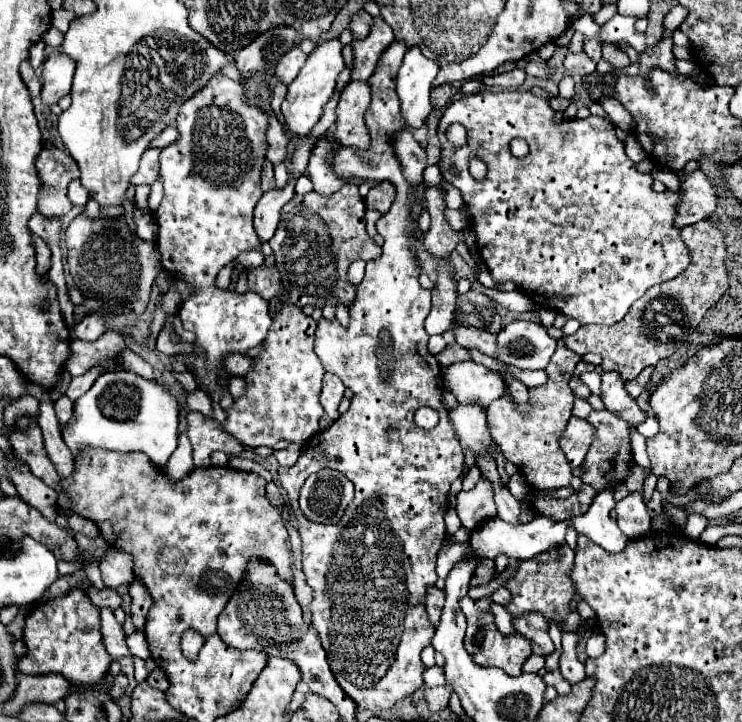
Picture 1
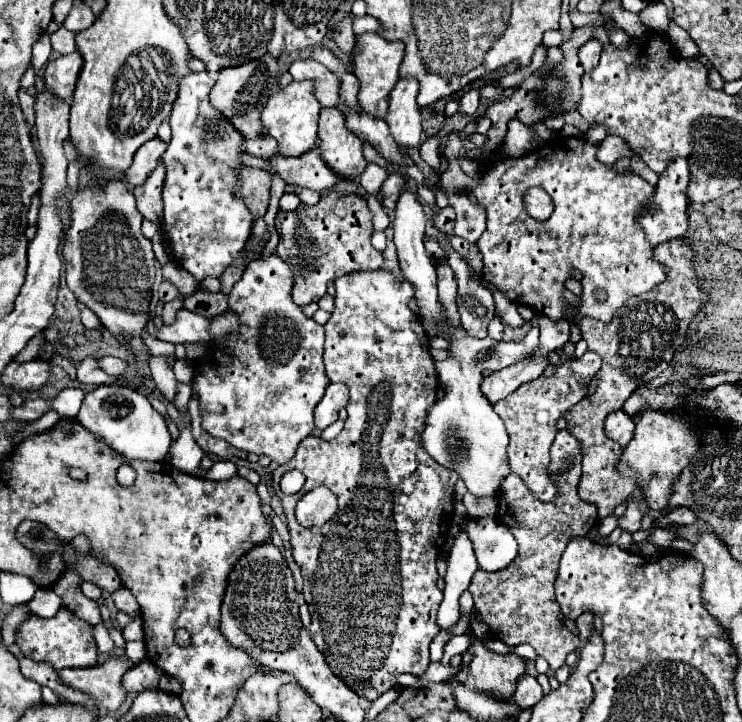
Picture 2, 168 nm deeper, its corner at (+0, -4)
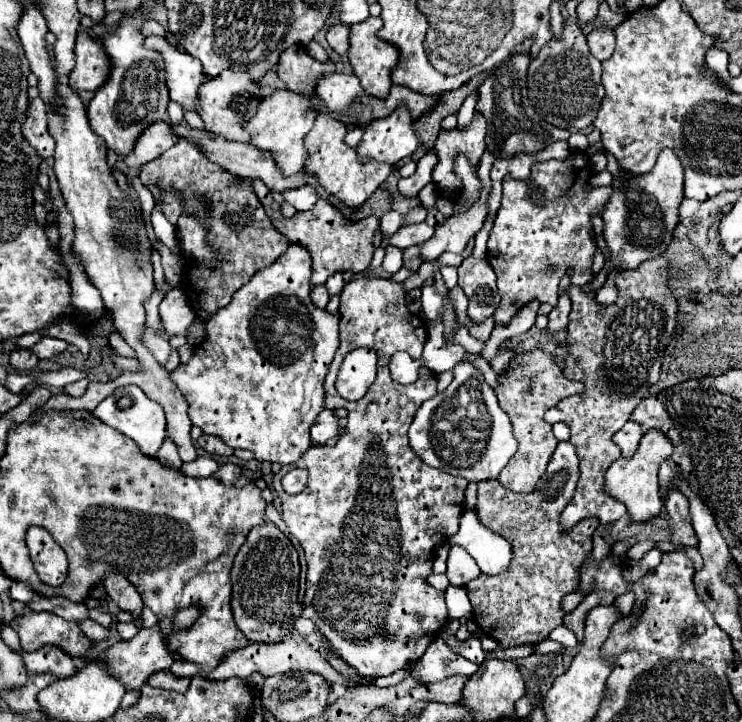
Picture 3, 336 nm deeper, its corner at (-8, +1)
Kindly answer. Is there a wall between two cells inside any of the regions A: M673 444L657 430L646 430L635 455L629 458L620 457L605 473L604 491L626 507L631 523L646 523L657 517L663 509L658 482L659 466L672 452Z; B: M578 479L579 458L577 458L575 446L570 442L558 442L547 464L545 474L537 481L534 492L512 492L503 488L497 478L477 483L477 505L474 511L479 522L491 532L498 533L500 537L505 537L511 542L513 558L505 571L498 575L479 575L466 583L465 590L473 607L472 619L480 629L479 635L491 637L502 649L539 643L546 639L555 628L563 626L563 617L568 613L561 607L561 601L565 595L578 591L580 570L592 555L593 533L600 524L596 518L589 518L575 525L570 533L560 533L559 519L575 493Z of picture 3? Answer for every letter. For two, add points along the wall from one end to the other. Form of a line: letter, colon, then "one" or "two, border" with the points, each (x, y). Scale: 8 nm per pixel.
A: one
B: one

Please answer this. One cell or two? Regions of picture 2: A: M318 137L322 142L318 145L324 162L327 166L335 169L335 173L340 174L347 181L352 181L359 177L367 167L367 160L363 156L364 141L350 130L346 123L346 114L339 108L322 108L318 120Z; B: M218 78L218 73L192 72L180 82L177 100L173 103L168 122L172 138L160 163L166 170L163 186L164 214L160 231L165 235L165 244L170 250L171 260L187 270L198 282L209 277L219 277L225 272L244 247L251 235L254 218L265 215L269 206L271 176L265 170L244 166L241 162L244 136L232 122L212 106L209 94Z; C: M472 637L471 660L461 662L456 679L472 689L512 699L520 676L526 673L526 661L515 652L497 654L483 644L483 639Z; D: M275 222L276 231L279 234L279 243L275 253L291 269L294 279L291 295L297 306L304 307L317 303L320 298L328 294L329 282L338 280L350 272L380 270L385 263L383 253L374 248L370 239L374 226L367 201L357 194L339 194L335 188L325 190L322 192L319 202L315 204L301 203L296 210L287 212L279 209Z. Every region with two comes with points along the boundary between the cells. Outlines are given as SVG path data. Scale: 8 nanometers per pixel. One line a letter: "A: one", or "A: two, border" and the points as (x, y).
A: one
B: two, border (244, 166), (238, 173), (239, 189), (237, 193), (248, 207), (253, 218)
C: one
D: one

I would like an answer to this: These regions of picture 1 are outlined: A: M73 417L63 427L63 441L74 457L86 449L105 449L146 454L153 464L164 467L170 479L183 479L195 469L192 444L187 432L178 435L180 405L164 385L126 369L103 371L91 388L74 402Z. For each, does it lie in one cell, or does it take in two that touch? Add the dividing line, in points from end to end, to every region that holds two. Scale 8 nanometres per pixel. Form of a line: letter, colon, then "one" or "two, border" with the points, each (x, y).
A: two, border (179, 435), (176, 448), (163, 466)

